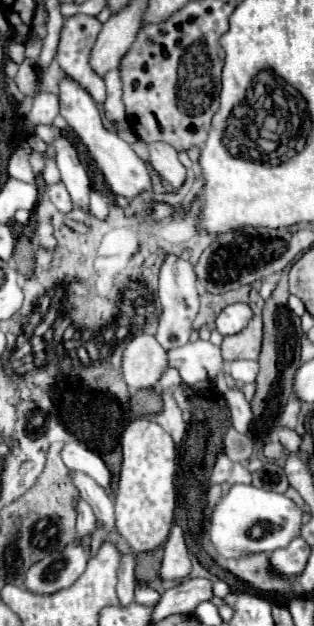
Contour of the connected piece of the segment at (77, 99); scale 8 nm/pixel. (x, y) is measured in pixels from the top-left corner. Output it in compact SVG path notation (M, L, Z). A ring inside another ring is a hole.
M64 77L60 83L60 113L64 119L68 119L68 125L78 133L82 143L88 147L90 155L94 157L100 171L104 173L106 183L110 185L112 193L122 195L126 199L134 199L136 195L152 189L152 179L142 159L132 151L132 147L124 139L118 137L118 133L104 129L102 117L94 99L80 85L76 85L70 77Z

